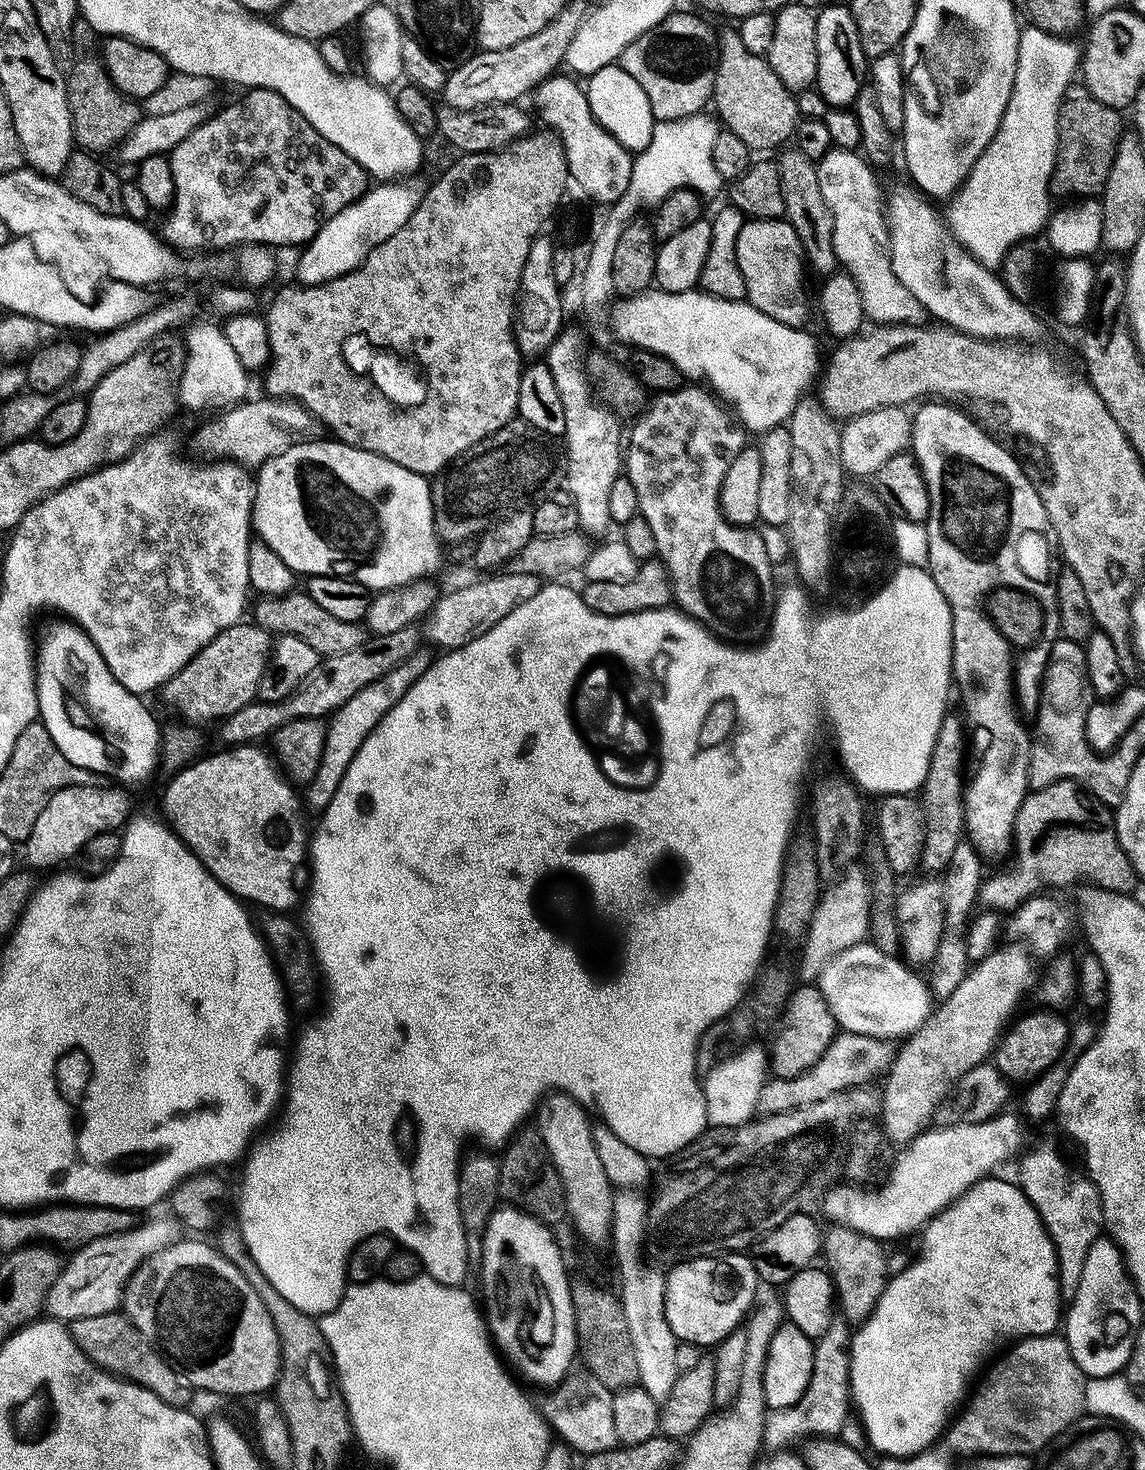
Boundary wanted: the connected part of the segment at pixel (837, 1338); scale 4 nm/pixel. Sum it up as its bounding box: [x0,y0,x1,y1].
[764,1322,852,1450]

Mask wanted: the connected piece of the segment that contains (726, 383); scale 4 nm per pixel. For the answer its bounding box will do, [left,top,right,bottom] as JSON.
[610,290,822,434]

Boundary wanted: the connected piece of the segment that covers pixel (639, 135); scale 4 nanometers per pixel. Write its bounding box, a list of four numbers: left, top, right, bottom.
[585,63,655,154]

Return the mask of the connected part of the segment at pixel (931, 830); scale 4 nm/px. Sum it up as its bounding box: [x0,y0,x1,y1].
[918,715,966,874]

